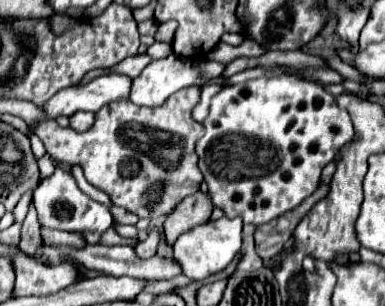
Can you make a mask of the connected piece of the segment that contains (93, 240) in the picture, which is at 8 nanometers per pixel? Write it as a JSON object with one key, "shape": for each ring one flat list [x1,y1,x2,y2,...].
{"shape":[[56,169,52,177,40,181,40,185,34,189,32,199,38,211,40,227,58,229,58,231,78,231,82,233,84,241,90,245,96,245,100,241,100,235,114,223,110,211,104,205,92,201,88,195,84,195,78,189,74,177,64,169]]}

